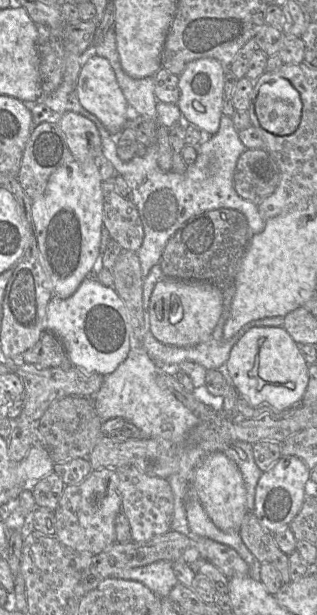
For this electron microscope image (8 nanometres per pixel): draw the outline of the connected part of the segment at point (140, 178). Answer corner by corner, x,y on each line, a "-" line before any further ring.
222,115
219,130
211,136
204,136
204,142
197,147
197,158
187,170
178,174
163,171
157,161
157,144
148,147
143,157
122,161
117,154
116,137
111,135
102,123
96,123
102,143
103,160
109,161
132,191
132,201
137,207
144,229
144,240
137,251
143,280
153,266
160,263
167,242
180,226
191,217
210,210
230,208
240,211
247,219
250,238
261,233
265,222
260,216
258,204
241,198
234,189
233,178
240,155
246,151
239,138
232,117

